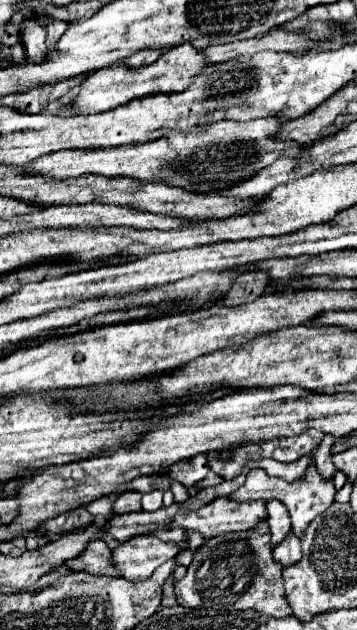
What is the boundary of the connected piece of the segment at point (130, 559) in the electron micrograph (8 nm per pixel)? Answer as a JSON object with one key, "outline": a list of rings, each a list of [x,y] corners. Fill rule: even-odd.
{"outline":[[[107,535],[105,543],[113,549],[115,567],[119,567],[123,577],[133,583],[151,577],[159,565],[177,557],[181,551],[177,543],[163,543],[155,535],[139,535],[137,539],[129,539],[125,543],[117,543],[111,535]]]}

